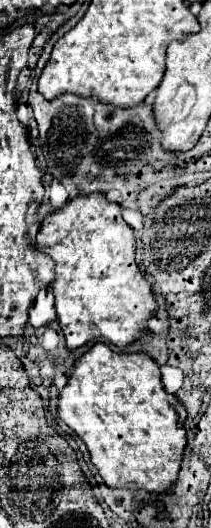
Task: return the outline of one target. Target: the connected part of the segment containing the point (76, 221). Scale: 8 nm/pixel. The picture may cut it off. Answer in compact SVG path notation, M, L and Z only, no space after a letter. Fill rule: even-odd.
M105 194L77 196L69 200L65 208L49 214L37 234L35 244L43 254L51 256L51 260L55 262L55 310L69 350L75 350L91 340L103 340L125 348L149 332L147 320L155 316L157 302L151 292L151 284L145 280L143 272L135 262L135 232L121 218L121 208L109 202Z

